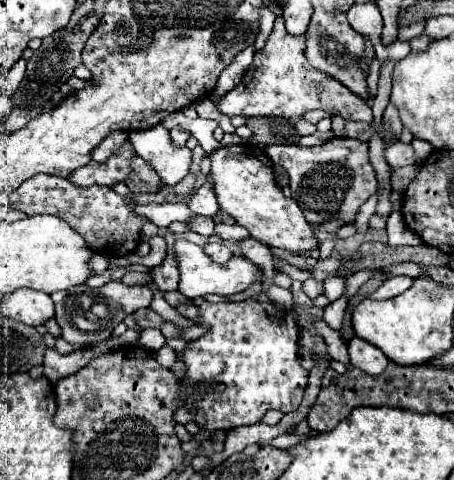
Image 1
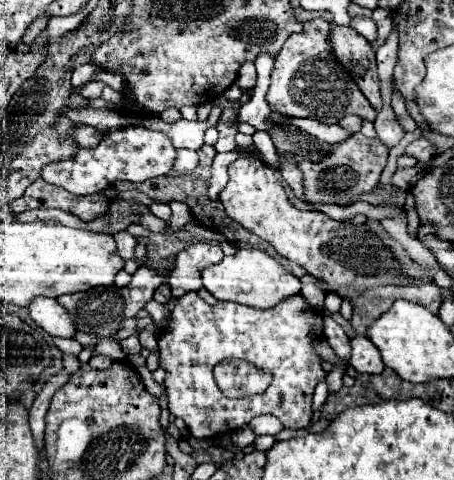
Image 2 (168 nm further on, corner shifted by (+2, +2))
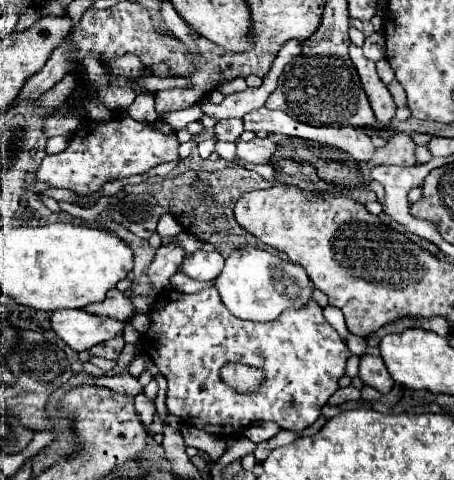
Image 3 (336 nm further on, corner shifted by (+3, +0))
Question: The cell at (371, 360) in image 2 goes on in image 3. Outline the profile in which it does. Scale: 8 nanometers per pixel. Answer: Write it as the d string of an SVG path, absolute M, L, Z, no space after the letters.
M363 355L361 357L361 365L359 365L359 379L369 385L375 387L381 393L391 391L391 387L395 385L395 381L391 379L385 363L381 357L375 355Z

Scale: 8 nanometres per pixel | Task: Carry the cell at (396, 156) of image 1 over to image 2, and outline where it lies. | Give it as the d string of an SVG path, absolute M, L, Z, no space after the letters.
M416 139L416 141L412 141L408 147L406 147L406 155L410 155L410 157L414 157L414 159L418 159L418 163L428 163L430 159L432 159L432 155L434 155L434 151L436 151L436 147L430 143L430 141L426 141L426 139Z

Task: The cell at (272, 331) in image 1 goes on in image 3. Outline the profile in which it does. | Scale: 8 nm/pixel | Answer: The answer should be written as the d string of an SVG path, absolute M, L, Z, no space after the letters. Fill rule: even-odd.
M215 285L201 289L199 293L185 295L175 289L163 289L151 307L151 325L141 337L141 345L161 375L167 379L167 409L183 423L203 429L219 437L239 435L243 429L257 421L273 421L287 431L303 431L313 425L321 415L323 405L339 389L339 379L345 375L345 363L351 357L345 341L325 321L321 307L311 301L305 309L289 309L271 323L243 321L223 305ZM229 361L237 361L249 367L265 371L261 387L253 393L239 393L225 385L221 379L221 367Z

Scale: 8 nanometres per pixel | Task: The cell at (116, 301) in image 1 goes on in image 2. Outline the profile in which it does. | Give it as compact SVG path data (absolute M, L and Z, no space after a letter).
M142 265L134 275L132 275L132 285L126 285L126 287L116 287L116 285L110 285L110 287L96 287L96 289L90 289L88 293L76 293L76 295L64 295L64 297L58 297L56 301L70 313L72 321L76 323L76 329L80 331L86 331L94 337L98 337L98 349L94 353L98 355L106 355L110 359L118 359L118 361L126 361L126 353L122 351L120 347L120 341L116 339L116 331L122 323L122 319L126 317L134 317L138 315L140 309L144 309L144 305L152 299L154 291L162 285L162 277L152 269L152 267L146 267Z

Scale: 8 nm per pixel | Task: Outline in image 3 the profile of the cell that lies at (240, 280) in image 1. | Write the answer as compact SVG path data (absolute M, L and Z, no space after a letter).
M241 247L231 257L227 257L223 273L215 279L215 287L235 317L263 323L273 321L287 309L305 307L313 291L313 283L311 279L307 281L307 273L301 265L255 247Z

